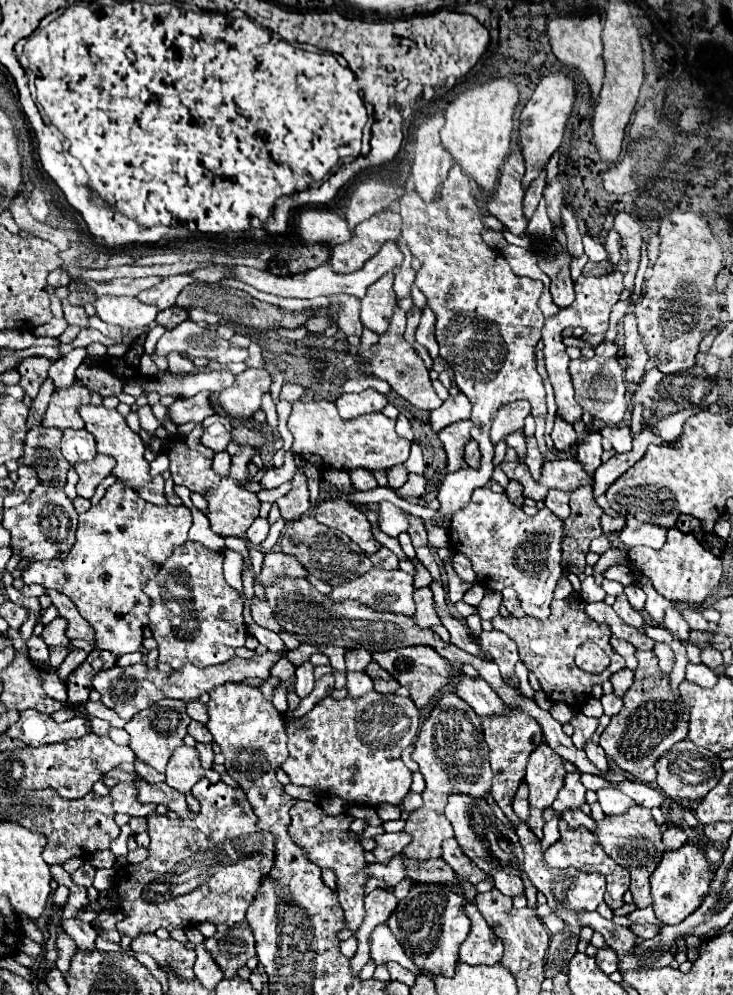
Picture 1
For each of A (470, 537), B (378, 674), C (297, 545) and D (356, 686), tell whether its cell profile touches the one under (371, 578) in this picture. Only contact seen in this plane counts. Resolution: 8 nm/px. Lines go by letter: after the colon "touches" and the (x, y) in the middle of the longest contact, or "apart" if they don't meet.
A: apart
B: apart
C: touches (354, 578)
D: apart

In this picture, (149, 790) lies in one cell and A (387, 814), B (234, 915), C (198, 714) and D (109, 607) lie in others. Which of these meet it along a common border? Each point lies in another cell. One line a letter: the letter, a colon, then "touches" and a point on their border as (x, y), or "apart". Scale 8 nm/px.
A: apart
B: touches (186, 818)
C: apart
D: apart

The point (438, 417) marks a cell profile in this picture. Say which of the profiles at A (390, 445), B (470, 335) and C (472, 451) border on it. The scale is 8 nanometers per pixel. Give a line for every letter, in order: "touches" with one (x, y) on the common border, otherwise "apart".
A: apart
B: touches (469, 402)
C: apart

